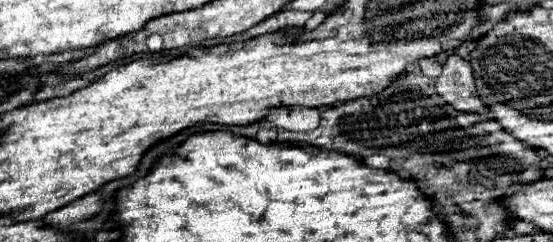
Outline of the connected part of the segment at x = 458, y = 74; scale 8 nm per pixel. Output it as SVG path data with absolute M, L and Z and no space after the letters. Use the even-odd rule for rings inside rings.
M451 54L441 68L443 72L437 76L435 92L459 112L485 112L485 103L475 96L475 80L469 62Z

